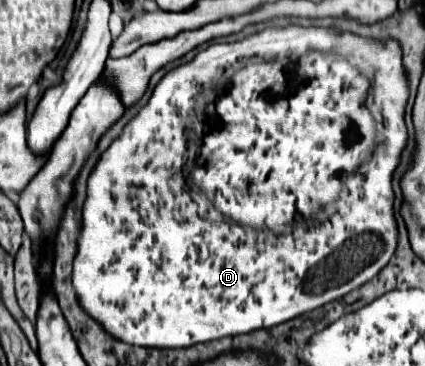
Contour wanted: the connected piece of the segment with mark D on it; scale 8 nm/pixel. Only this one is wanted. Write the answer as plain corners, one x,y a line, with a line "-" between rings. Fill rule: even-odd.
287,25
277,29
263,29
251,37
245,37
243,41
235,41
231,45
227,43
215,43
209,49
195,55
193,61
183,63
175,69
171,69
155,87
151,99
147,105
133,117
119,137
103,151
99,161
89,173
87,179
87,197
83,203
83,227
77,235
77,255
73,259
73,289
77,295
77,301
81,309
97,321
113,339
127,343
127,345
139,345
149,349
183,349
197,343
207,343
223,337
235,337
243,333
251,333
265,327
281,325
289,319
295,319
303,313
309,313
329,301
341,299
353,289
361,287
363,283
369,283
377,273
387,267
389,259
397,251
397,221
393,211
393,171
401,163
401,153
407,145
407,129
405,129
405,107
409,98
409,79
403,65
403,51
401,43
393,37
387,39
373,39
373,37
359,37
355,33
341,33
337,29
323,27
301,27
301,25
-
359,67
371,67
373,76
371,83
369,77
359,71
-
202,88
202,95
214,97
203,99
199,105
193,104
-
191,121
203,121
203,137
201,147
197,151
195,163
189,169
187,159
184,157
188,145
191,144
193,131
-
391,153
391,167
387,165
387,155
-
187,171
189,181
193,187
197,187
209,204
201,199
199,191
192,191
187,183
-
327,213
329,217
319,221
319,215
-
295,237
303,237
309,245
307,247
295,247

